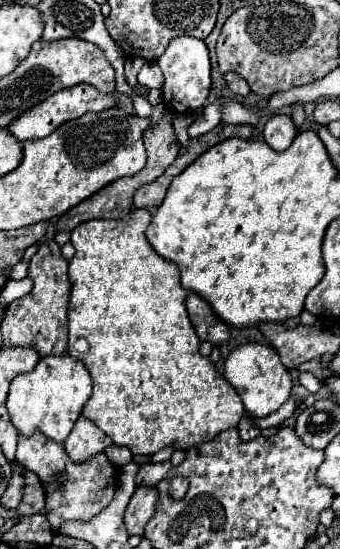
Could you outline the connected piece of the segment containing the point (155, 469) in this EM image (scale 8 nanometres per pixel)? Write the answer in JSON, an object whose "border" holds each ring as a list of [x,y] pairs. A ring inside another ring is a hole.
{"border":[[[146,463],[140,465],[138,473],[136,473],[136,485],[156,485],[168,471],[170,471],[172,463]]]}

